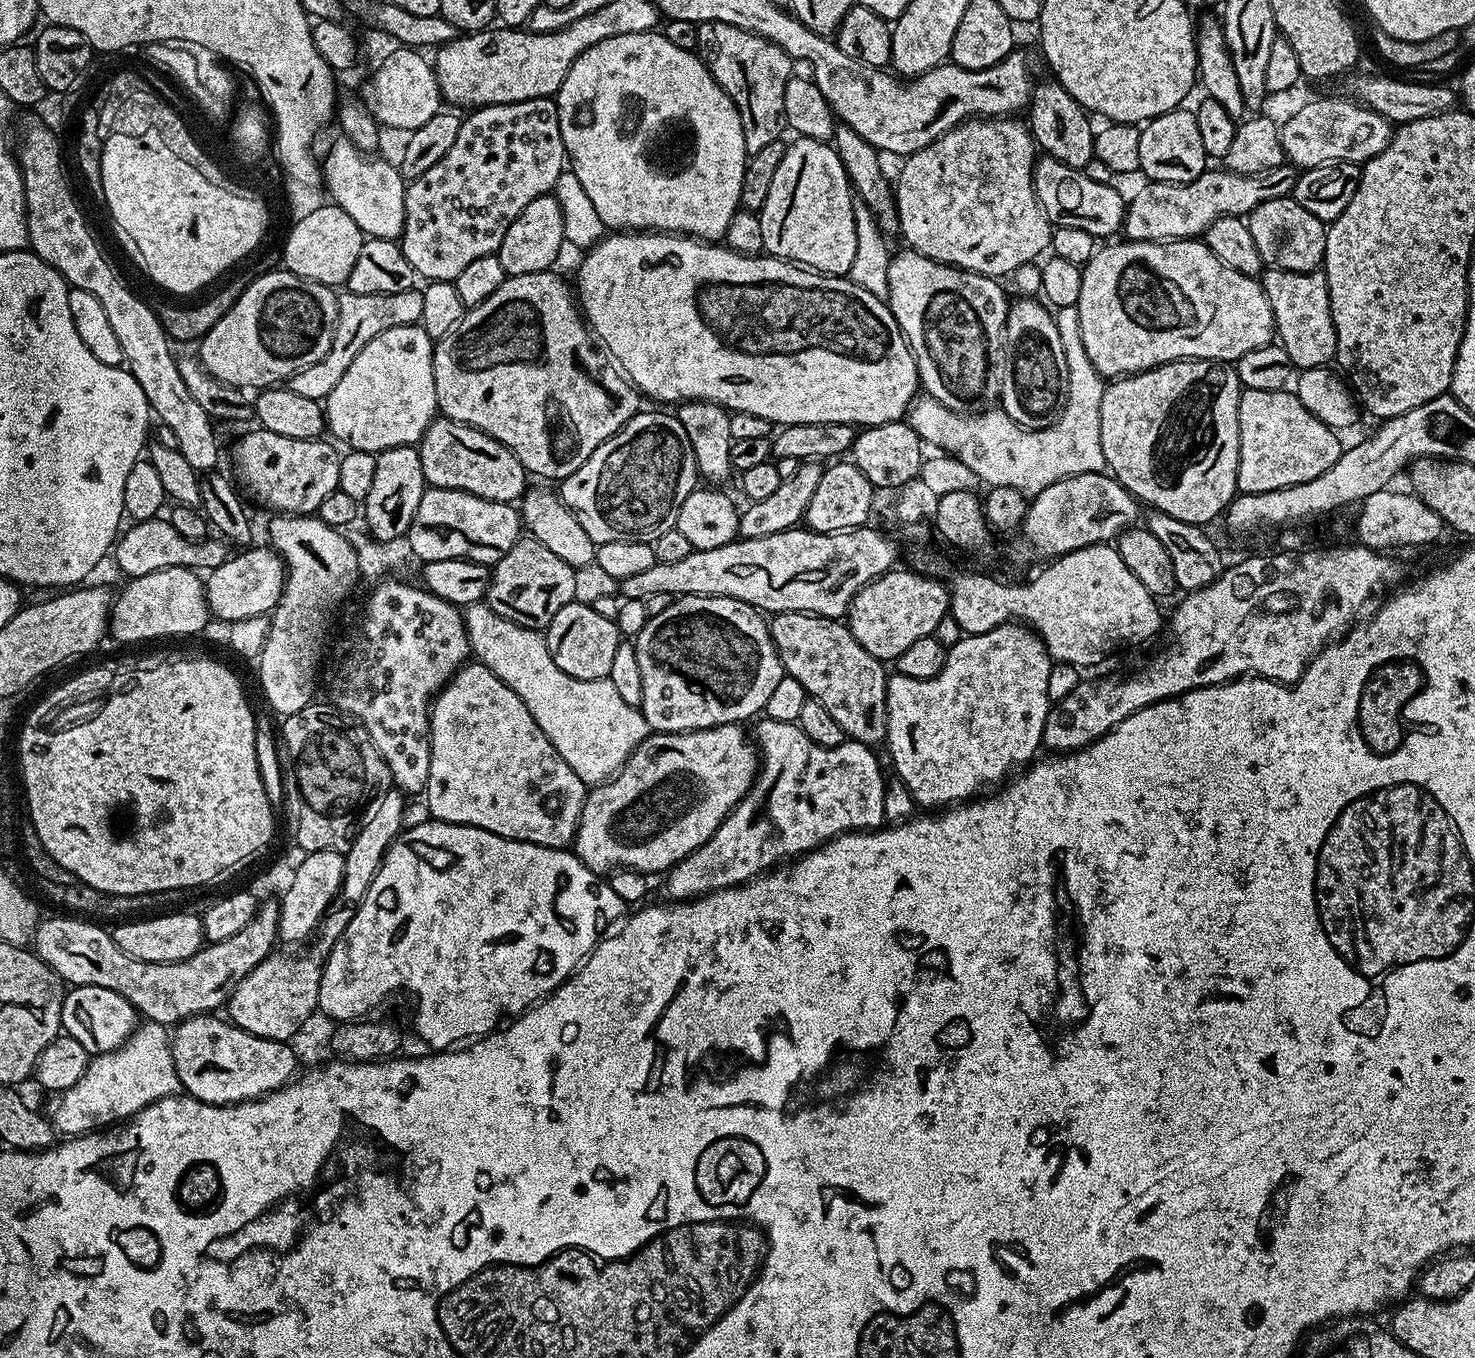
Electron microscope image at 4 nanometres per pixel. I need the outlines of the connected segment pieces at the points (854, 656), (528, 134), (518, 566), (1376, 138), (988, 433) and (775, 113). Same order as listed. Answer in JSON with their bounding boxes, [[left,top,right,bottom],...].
[[770,612,889,746],[398,96,567,282],[486,538,578,630],[1280,96,1393,169],[907,306,1106,498],[696,22,794,154]]

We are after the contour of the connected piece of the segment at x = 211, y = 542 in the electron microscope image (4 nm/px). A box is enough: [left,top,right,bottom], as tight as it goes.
[114,518,230,578]

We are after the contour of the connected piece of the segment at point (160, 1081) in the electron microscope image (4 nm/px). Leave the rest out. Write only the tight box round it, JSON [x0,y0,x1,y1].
[50,1022,180,1138]

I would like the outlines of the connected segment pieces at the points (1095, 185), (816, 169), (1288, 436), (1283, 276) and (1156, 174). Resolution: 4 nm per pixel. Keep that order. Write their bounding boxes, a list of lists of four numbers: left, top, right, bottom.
[[1032,155,1126,238],[758,136,858,277],[1237,388,1342,493],[1262,268,1336,370],[1138,107,1210,184]]

